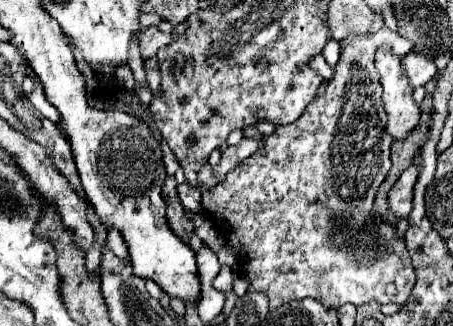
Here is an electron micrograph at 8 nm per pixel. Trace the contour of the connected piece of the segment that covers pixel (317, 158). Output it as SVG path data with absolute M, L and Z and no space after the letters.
M396 32L374 36L350 34L342 44L340 62L326 92L310 102L294 124L278 126L266 138L264 146L250 160L234 168L222 184L202 192L204 210L240 256L246 278L250 280L248 290L266 292L270 310L302 298L314 298L326 308L340 308L348 302L362 306L370 300L404 304L416 284L416 272L404 236L372 210L376 192L392 166L392 140L386 136L386 110L382 108L382 86L374 68L374 54L380 46L388 46L402 58L410 52L412 44Z

